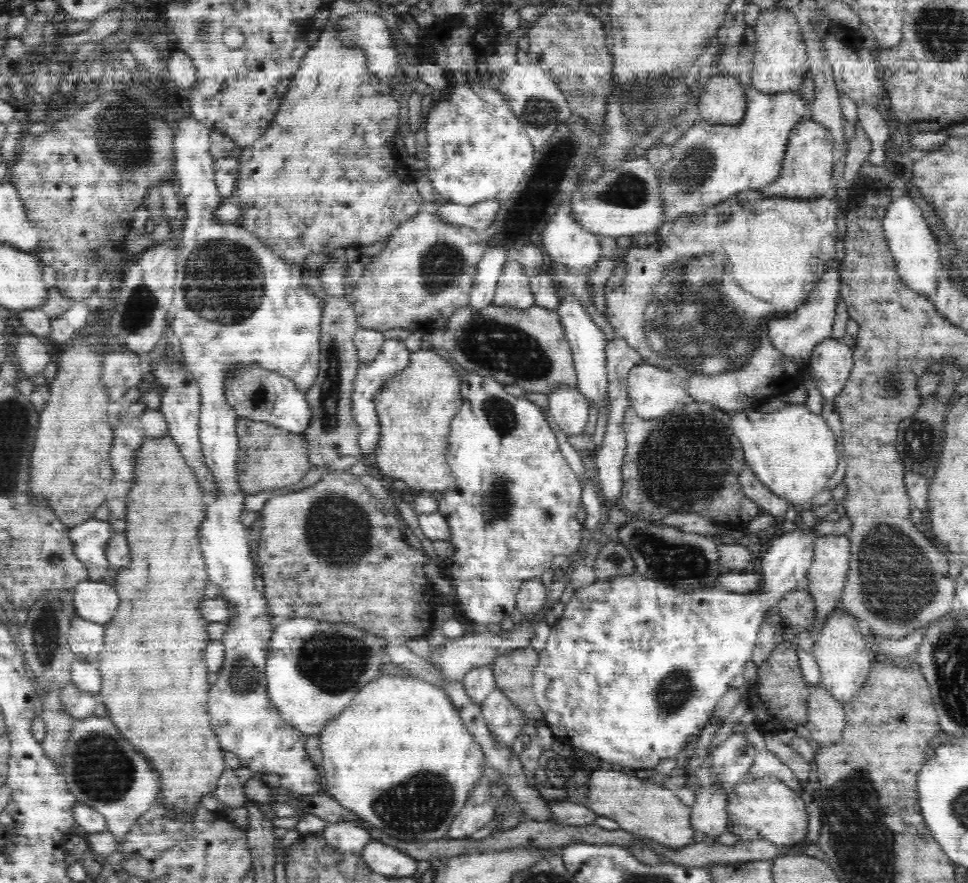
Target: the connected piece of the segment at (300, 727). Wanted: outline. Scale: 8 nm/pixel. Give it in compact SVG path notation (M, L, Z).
M288 618L282 619L278 626L274 629L274 634L270 637L269 648L265 660L265 673L266 673L266 686L269 693L269 701L273 703L273 706L280 710L281 717L288 722L290 726L293 726L298 732L305 734L307 737L318 735L321 730L326 726L326 723L332 718L337 717L353 700L358 691L366 686L369 682L372 682L379 674L380 666L386 660L385 646L390 642L384 642L385 638L374 636L369 632L363 630L356 630L354 626L346 626L346 623L332 623L322 622L321 619L316 618Z

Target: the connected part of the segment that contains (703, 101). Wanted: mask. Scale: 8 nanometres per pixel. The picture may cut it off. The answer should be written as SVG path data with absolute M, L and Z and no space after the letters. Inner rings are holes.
M733 75L709 78L698 98L700 118L722 125L738 124L746 112L745 89Z

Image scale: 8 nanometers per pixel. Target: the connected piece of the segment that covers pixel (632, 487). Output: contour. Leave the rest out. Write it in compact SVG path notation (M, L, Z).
M697 401L678 406L677 409L666 413L664 416L650 419L640 418L636 414L636 411L630 408L625 412L622 428L625 434L627 451L625 454L625 465L622 466L623 487L617 503L619 507L630 516L630 519L648 520L648 523L660 522L660 520L666 518L670 512L698 512L698 514L710 516L710 518L714 518L714 520L718 520L720 523L728 524L730 527L740 527L740 529L745 532L744 526L759 515L758 510L760 510L760 507L753 500L750 500L750 498L745 495L745 491L741 489L740 477L746 460L742 445L733 431L731 413L722 409L716 409L707 403Z

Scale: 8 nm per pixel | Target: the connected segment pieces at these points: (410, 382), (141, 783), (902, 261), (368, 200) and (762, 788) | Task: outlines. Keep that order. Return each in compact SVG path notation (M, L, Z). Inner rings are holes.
M426 348L412 353L409 366L394 375L394 378L386 380L387 384L374 398L378 413L379 438L373 464L380 469L387 482L393 479L403 480L414 490L430 493L434 491L443 493L454 486L454 477L445 457L449 449L450 422L462 406L458 374L454 374L454 370L450 368L451 364L448 364L447 360L442 360L438 353L436 350Z
M94 714L74 721L65 740L63 770L67 789L77 798L78 803L93 807L94 811L106 819L107 830L116 838L118 844L126 840L128 832L136 824L138 818L159 802L158 774L150 770L150 764L146 762L146 758L142 758L142 754L138 754L138 750L134 750L130 742L122 738L122 734L118 734L118 728L106 716Z
M903 195L890 203L886 214L883 215L883 233L890 245L891 255L897 265L898 274L906 286L910 286L916 292L932 294L938 288L941 272L941 258L938 250L938 242L930 231L924 214L918 204L908 196Z
M330 24L320 33L320 40L310 46L298 70L292 76L290 88L286 90L280 108L266 133L253 145L243 147L238 158L239 169L235 189L229 198L244 212L237 221L240 227L253 231L261 242L272 247L274 254L280 255L285 261L295 261L301 266L310 254L329 256L338 248L359 249L380 242L391 237L402 222L429 209L429 205L420 197L408 168L398 170L398 164L392 162L392 158L397 158L392 149L396 124L400 124L398 115L402 103L390 96L391 87L373 77L368 69L365 51L361 50L360 46L353 46L353 42L338 42L334 24ZM340 160L354 160L354 170L348 172L340 168ZM328 164L336 166L326 170ZM338 178L364 180L332 182Z
M775 776L748 777L731 788L727 800L727 831L740 836L740 841L769 841L782 848L794 845L807 836L809 817L804 800Z

